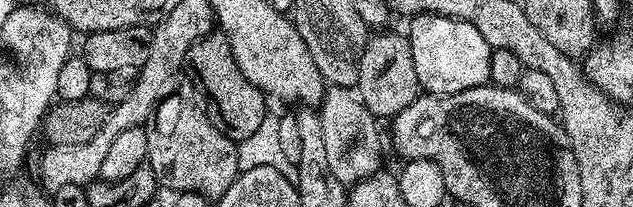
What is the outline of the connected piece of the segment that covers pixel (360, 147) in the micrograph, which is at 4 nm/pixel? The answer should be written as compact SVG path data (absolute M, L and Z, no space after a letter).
M326 86L319 108L323 121L323 138L327 148L327 162L331 173L339 177L346 189L362 183L367 177L378 174L381 167L381 135L377 132L378 120L362 105L350 88Z

